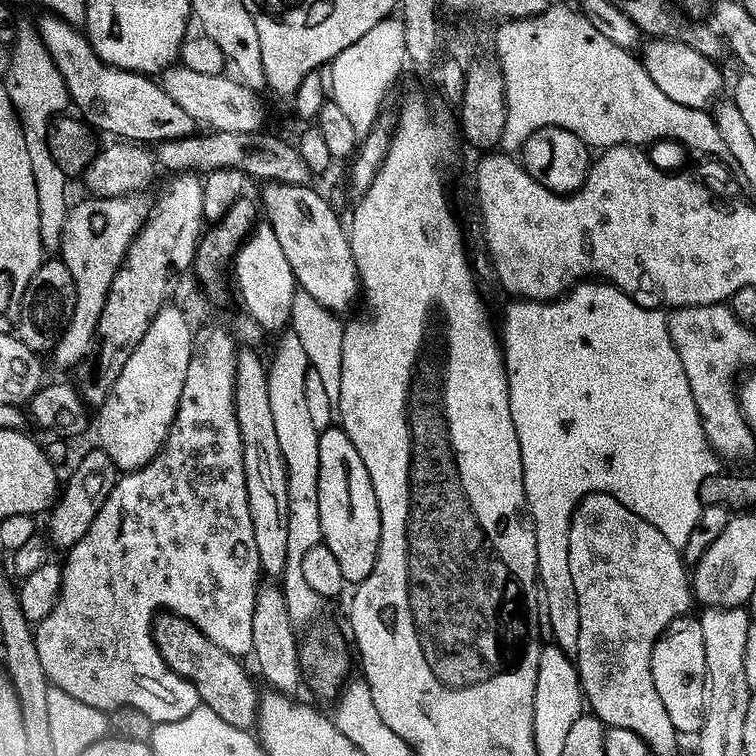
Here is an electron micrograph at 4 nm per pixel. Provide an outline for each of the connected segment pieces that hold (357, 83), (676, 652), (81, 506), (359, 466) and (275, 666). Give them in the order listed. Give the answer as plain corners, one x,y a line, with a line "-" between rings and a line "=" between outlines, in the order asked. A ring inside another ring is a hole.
391,16
380,20
377,26
366,32
368,35
368,64
333,64
328,66
328,90
331,101
345,113
356,136
361,140
379,119
379,110
392,84
400,74
402,64
402,22
399,17
=
699,619
675,620
654,646
650,658
650,674
654,674
654,690
666,706
666,715
674,722
677,733
699,733
704,725
704,702
706,699
706,645
702,642
702,626
=
92,446
92,449
77,462
76,469
69,474
68,485
65,488
63,485
62,491
47,517
49,520
46,536
53,549
55,547
61,548
61,550
73,548
84,537
86,530
90,530
90,522
94,522
98,510
102,510
102,502
106,502
106,498
110,498
110,490
114,490
117,479
116,464
99,446
=
333,426
319,433
318,442
318,514
321,515
322,543
334,554
342,570
345,585
360,584
374,570
380,545
380,511
374,486
354,442
343,428
=
276,582
261,583
254,606
254,642
250,645
250,652
268,683
267,687
273,692
296,694
300,684
302,688
301,641
296,640
296,632
297,625
290,622
290,614
286,610
283,587

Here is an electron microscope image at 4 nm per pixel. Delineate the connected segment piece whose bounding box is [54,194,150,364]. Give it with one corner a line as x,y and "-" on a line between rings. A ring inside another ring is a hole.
133,194
115,200
87,198
81,204
73,203
68,209
60,242
64,265
68,267
76,283
76,305
72,321
66,326
54,349
54,357
60,364
76,364
93,351
96,323
106,302
110,282
124,261
124,253
128,251
132,237
143,228
144,221
148,219
150,204
142,197
143,195

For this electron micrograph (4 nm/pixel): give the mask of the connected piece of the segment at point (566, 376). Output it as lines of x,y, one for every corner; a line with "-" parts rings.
581,282
571,290
564,293
562,298
555,300
521,300
519,298
511,301
512,305
504,312
504,336
502,332
502,351
504,354
504,371
508,374
508,397
510,398
510,418
514,418
514,430
518,434
518,446
522,450
522,478
524,479
524,493
526,494
526,502
528,503
528,515
532,518
532,529
536,535
536,575
538,577
538,588
542,593
542,604
546,609
546,619
548,620
551,630
551,639
566,653
575,653
578,646
578,594
574,594
574,578
570,575
570,562
568,561
568,547
570,546
570,522
572,516
576,513
576,508
585,496
592,492
609,492
614,498
618,498
618,502
622,502
622,506
626,506
626,510
634,510
634,514
638,514
638,518
646,518
646,522
650,522
650,526
654,526
666,538
666,542
670,542
670,546
683,549
686,546
686,540
689,538
691,531
694,530
695,523
698,522
702,505
700,503
700,484
708,476
721,471
722,460
712,451
712,447
708,444
708,439
704,433
704,427
700,421
698,414
698,406
694,406
694,394
690,394
690,382
686,382
686,370
682,370
682,358
678,358
678,350
674,346
674,342
668,333
668,317
663,311
655,308
643,308
638,302
634,302
631,296
627,296
625,292
615,288
613,284
607,282

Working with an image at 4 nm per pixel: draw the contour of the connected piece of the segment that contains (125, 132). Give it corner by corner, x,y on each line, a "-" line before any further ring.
44,14
40,20
38,39
44,51
52,60
53,68
60,71
68,87
68,99
74,105
82,120
97,133
109,132
109,137
119,138
124,142
139,142
152,146
166,140
181,140
193,135
198,125
174,98
166,94
164,88
154,84
147,75
125,72
113,68
111,64
100,60
93,50
87,35
83,31
75,32
73,25
61,20
55,14

